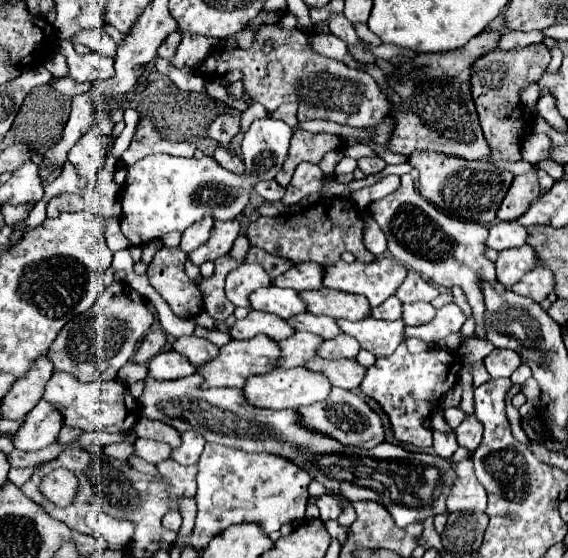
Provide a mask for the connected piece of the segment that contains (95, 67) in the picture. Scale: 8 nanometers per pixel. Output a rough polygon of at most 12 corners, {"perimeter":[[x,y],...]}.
{"perimeter":[[69,40],[59,42],[69,76],[95,82],[113,76],[113,60],[97,52],[77,54]]}

